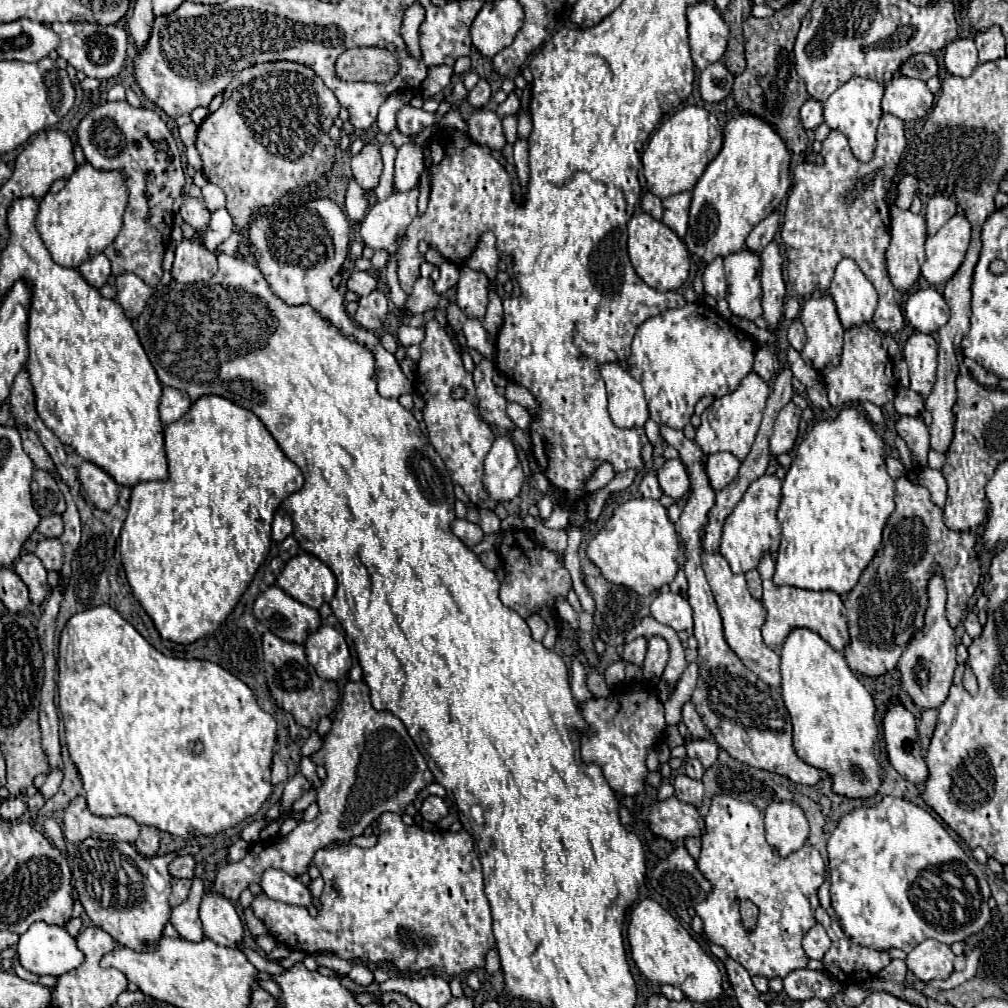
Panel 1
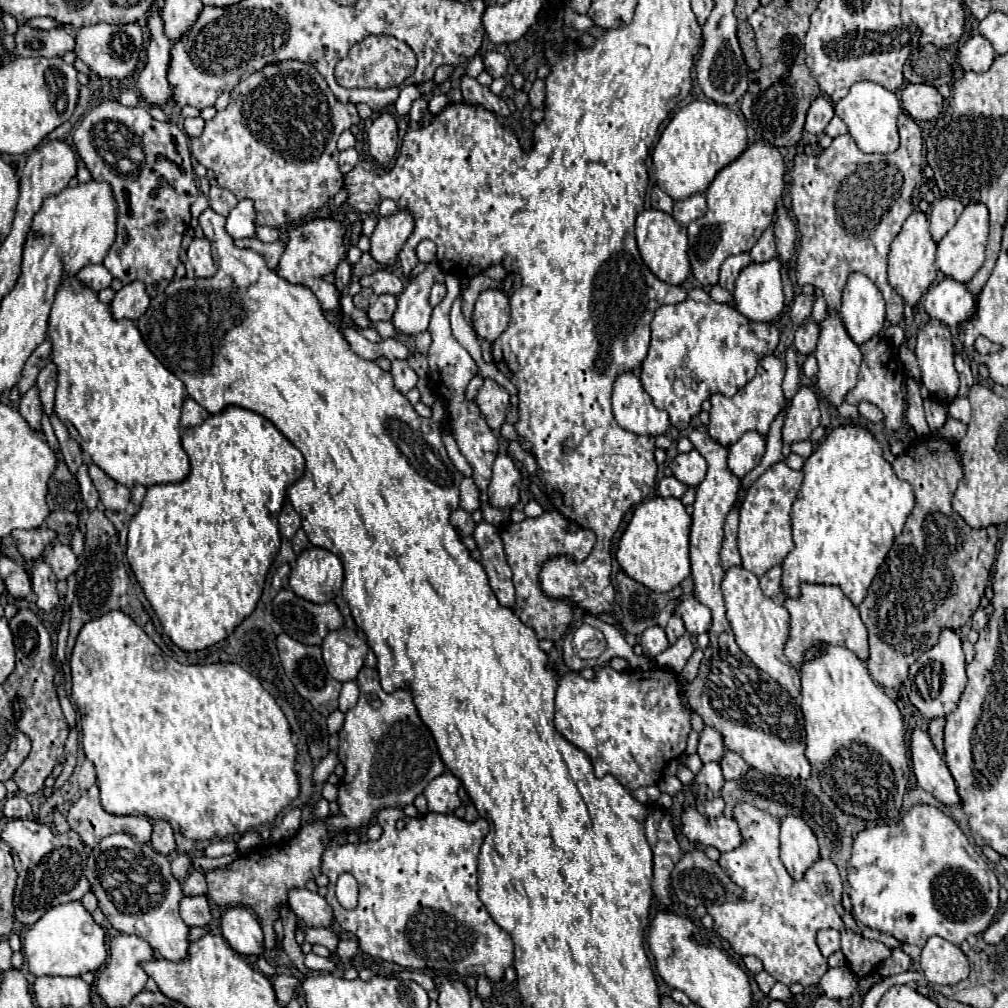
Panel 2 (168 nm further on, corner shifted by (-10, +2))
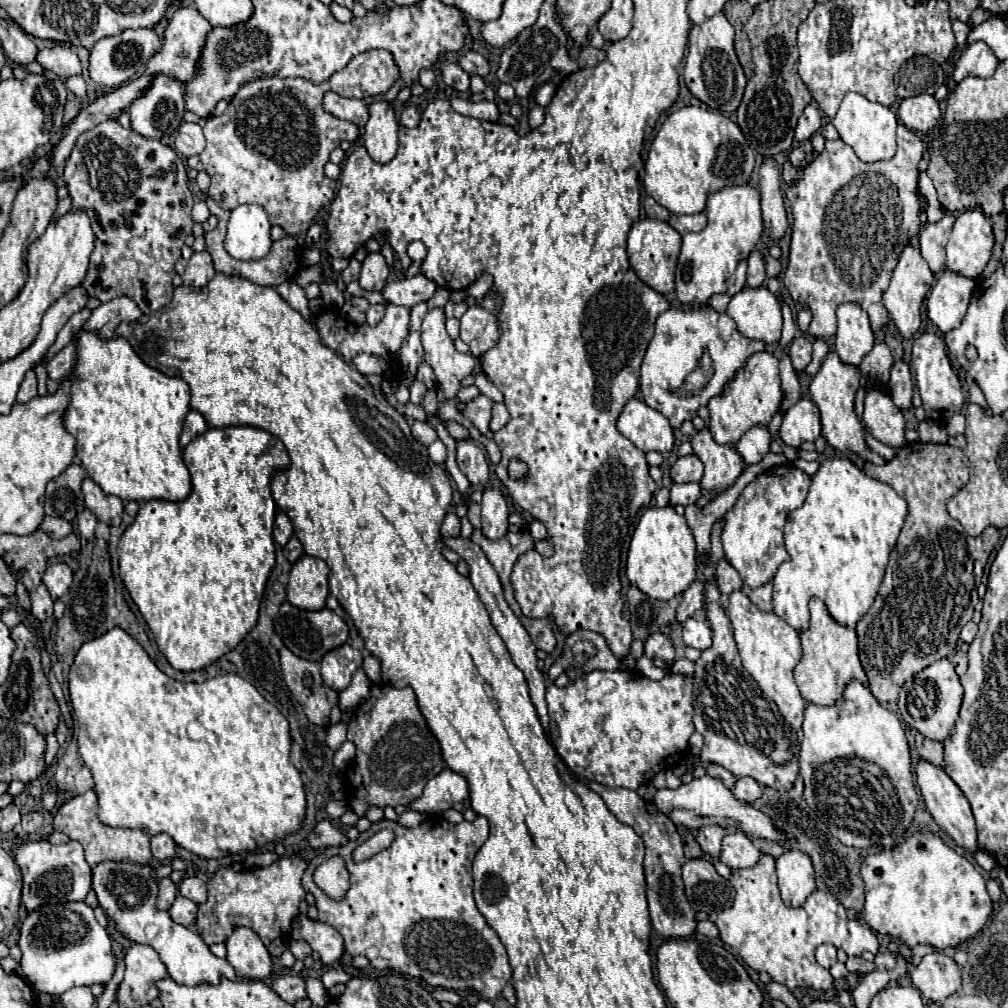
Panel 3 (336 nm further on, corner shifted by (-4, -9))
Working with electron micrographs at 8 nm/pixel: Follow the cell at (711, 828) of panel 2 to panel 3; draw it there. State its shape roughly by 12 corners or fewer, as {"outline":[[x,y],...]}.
{"outline":[[741,831],[725,835],[721,863],[753,867],[761,851]]}

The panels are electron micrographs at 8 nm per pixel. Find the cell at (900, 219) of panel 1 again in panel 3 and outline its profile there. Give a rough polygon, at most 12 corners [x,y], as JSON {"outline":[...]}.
{"outline":[[907,245],[883,293],[901,337],[921,327],[921,305],[935,277]]}

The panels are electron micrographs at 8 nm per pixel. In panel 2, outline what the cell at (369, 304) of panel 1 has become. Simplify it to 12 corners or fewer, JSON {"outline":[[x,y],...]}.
{"outline":[[377,296],[367,310],[373,322],[391,320],[397,298]]}

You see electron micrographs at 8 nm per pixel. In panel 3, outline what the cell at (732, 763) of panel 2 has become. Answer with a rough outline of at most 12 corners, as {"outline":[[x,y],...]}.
{"outline":[[739,777],[733,789],[737,799],[753,803],[763,787],[751,777]]}

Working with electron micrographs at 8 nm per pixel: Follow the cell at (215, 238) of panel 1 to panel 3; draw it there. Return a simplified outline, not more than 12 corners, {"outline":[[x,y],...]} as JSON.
{"outline":[[259,205],[231,211],[225,249],[243,261],[271,249]]}

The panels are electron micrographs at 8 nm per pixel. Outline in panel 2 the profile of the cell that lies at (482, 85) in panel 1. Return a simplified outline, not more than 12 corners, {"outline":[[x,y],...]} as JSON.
{"outline":[[499,52],[483,56],[485,70],[493,78],[507,72],[507,60]]}

